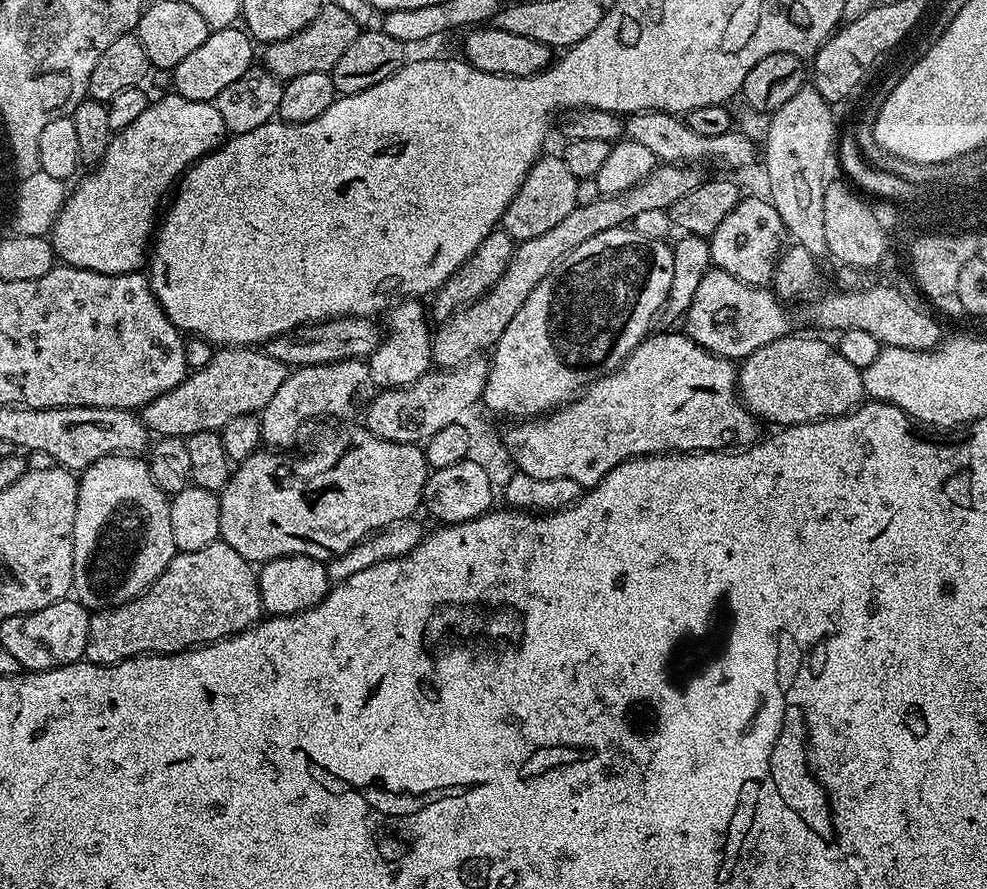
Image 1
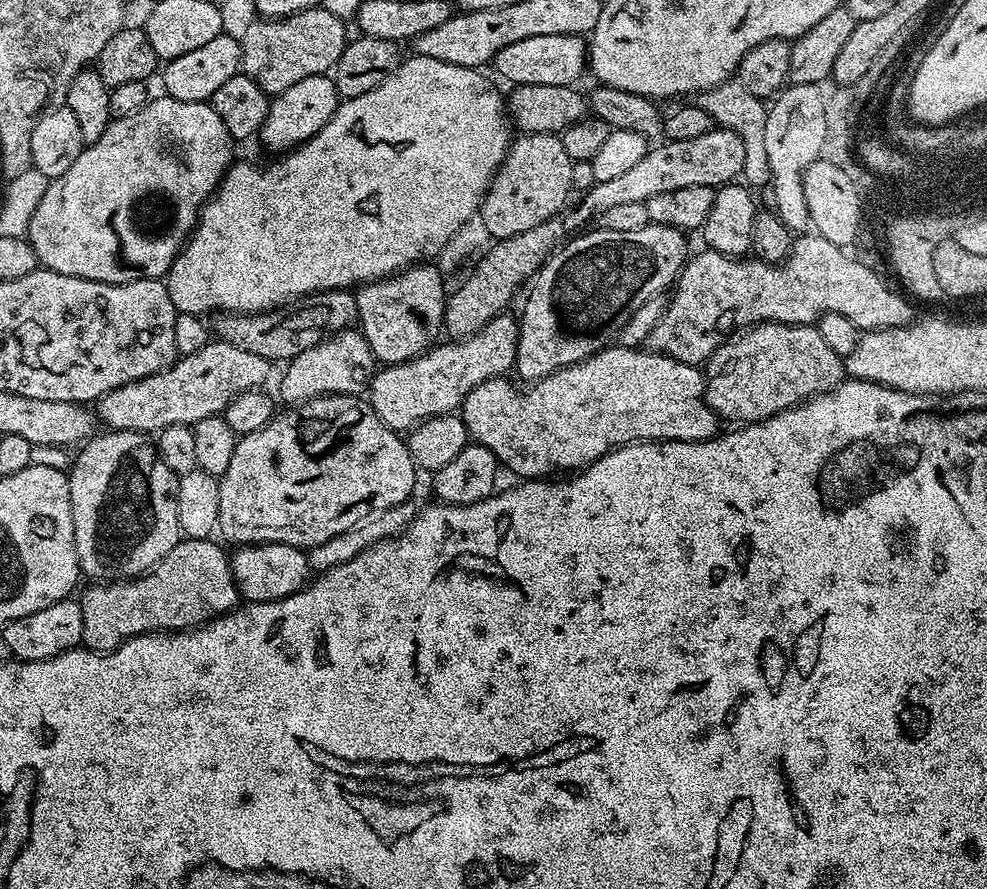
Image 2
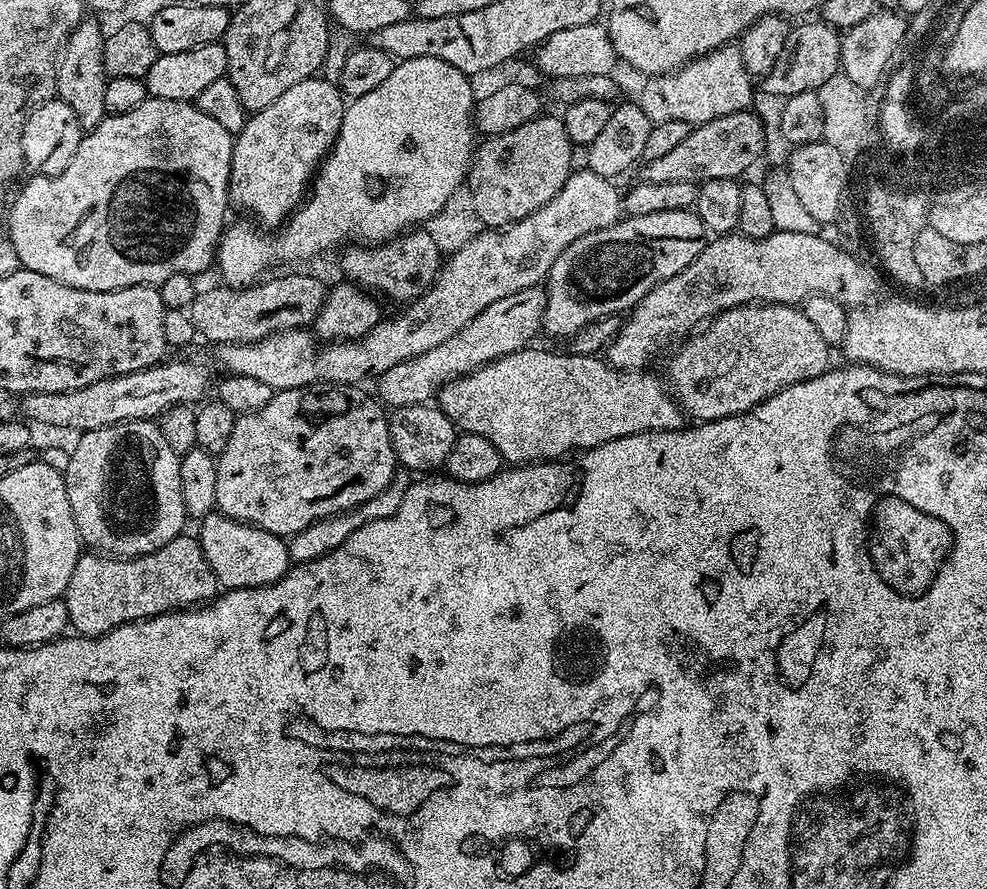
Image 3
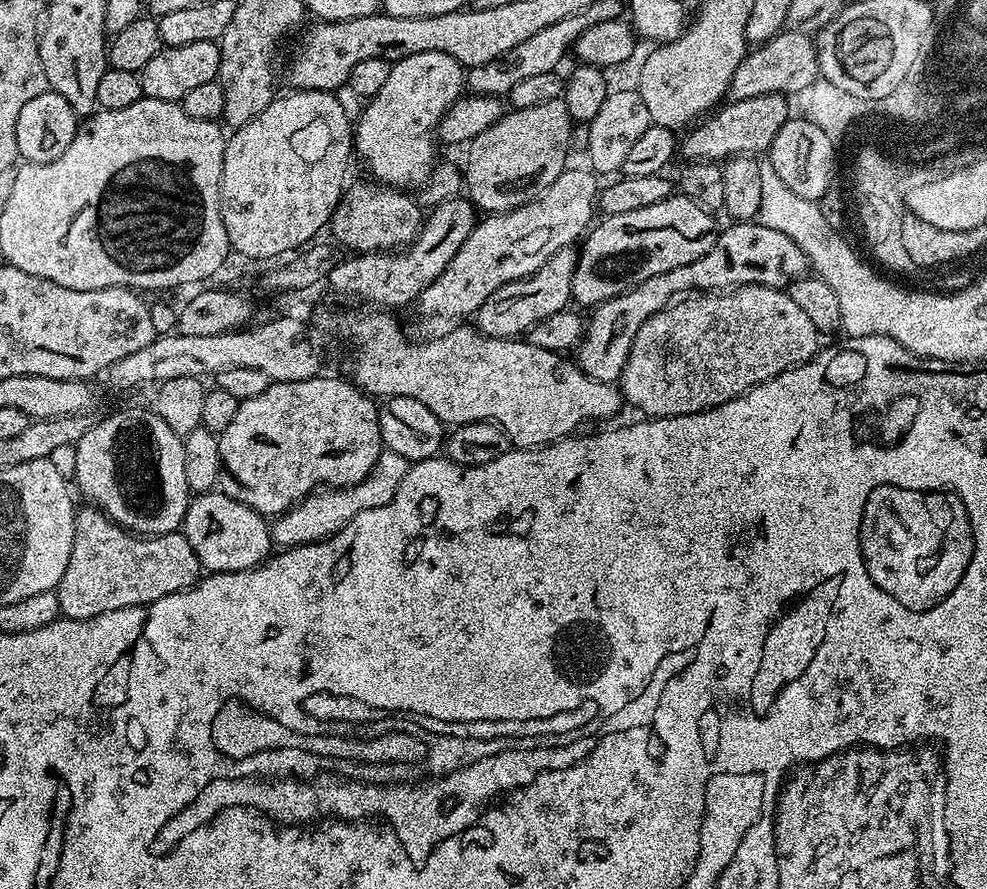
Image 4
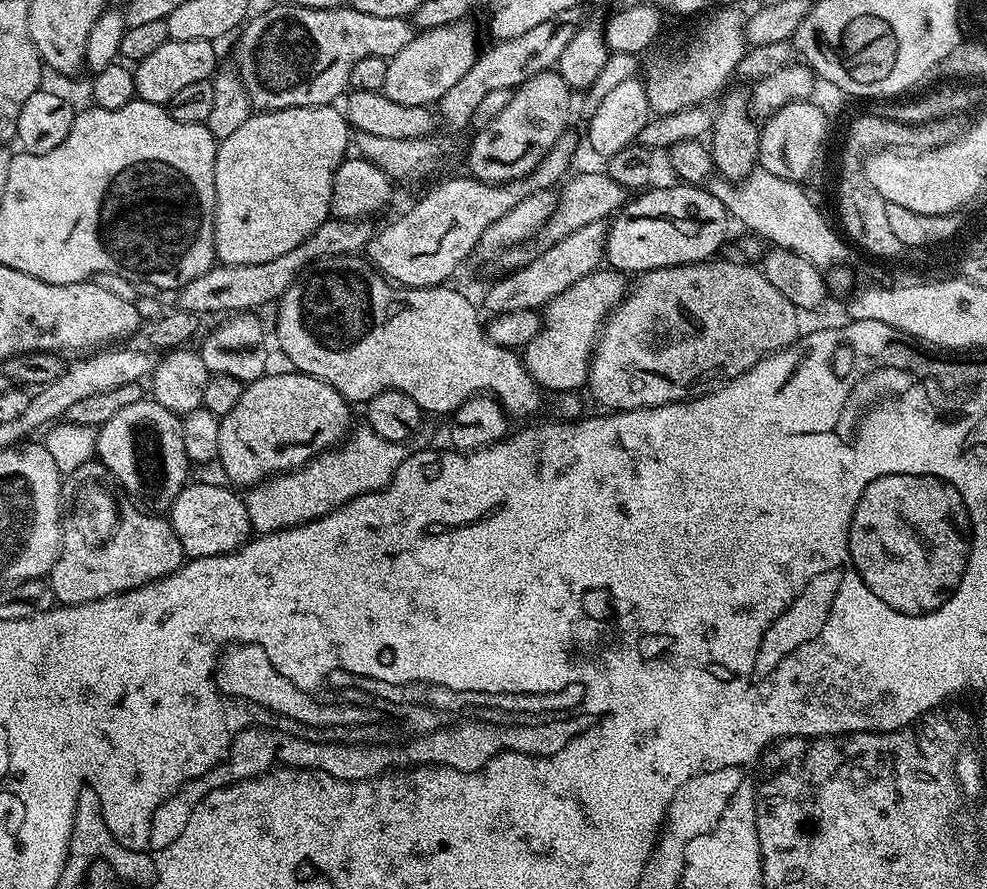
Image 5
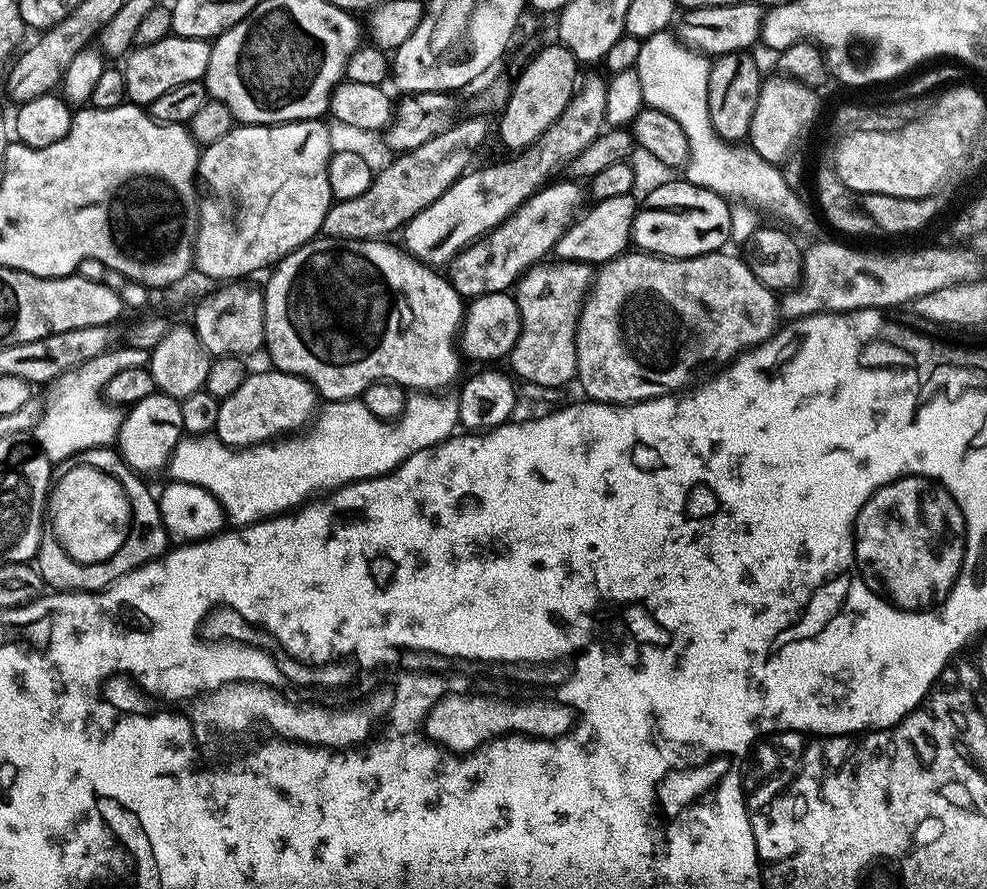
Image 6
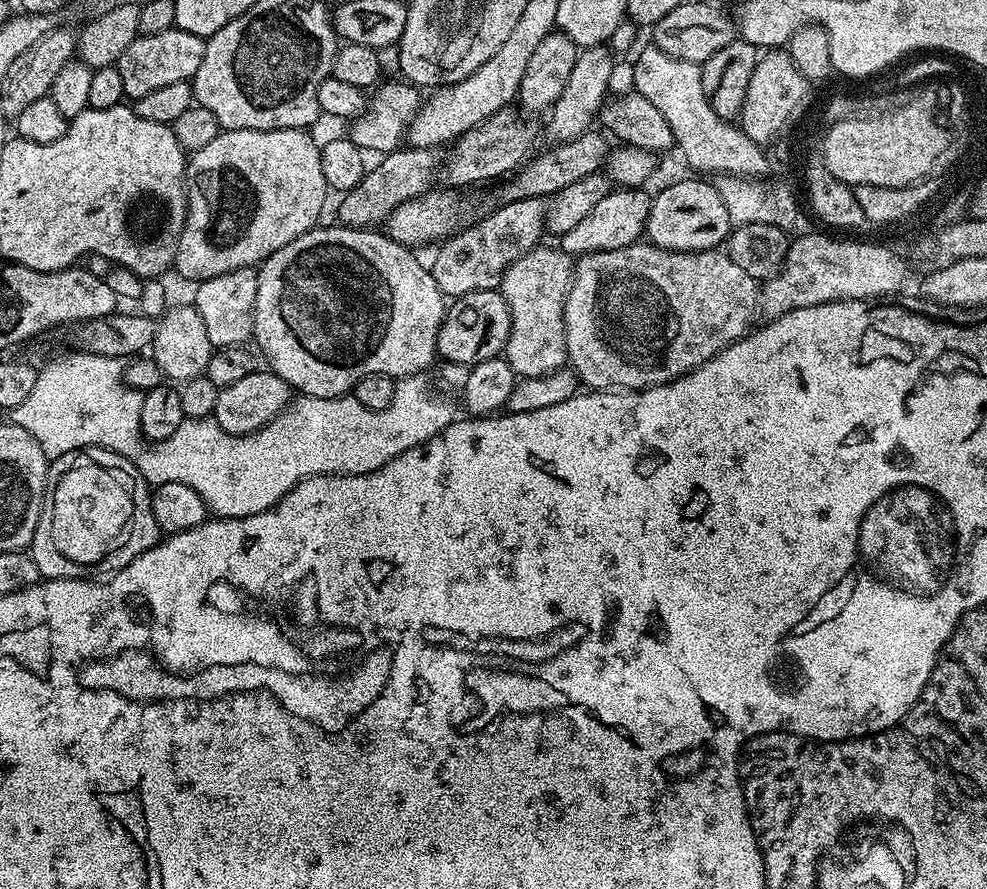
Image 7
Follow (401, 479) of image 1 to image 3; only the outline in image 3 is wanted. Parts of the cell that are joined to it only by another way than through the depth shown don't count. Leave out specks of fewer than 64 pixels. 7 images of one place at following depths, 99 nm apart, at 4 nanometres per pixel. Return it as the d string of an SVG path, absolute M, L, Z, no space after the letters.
M325 384L311 388L295 388L294 390L273 391L270 402L262 406L257 412L246 412L237 415L234 430L230 430L230 442L226 442L216 461L218 474L218 490L216 491L216 508L221 516L228 516L231 520L240 520L243 524L253 524L262 530L270 530L270 534L287 538L306 530L314 522L326 520L329 516L338 516L360 507L361 504L372 500L392 485L398 471L398 461L394 454L394 446L390 442L388 429L389 413L385 405L371 391L363 392L363 387L354 384Z

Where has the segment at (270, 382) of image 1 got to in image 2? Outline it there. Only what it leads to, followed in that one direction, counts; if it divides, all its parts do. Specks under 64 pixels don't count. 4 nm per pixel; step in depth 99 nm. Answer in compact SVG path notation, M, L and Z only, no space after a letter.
M219 338L202 346L196 353L180 356L176 363L158 374L150 374L138 382L118 386L95 401L94 411L109 429L121 432L158 434L170 426L194 425L202 418L219 416L224 407L238 394L251 388L260 388L268 380L270 361L250 354L250 350L238 350L230 342Z

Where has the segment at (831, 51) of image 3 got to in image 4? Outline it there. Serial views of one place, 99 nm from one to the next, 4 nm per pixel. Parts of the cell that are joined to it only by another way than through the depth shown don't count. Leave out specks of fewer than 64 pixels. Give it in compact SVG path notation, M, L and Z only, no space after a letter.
M780 32L767 43L753 47L736 68L730 82L735 99L758 98L762 94L797 94L820 76L815 39L806 32Z

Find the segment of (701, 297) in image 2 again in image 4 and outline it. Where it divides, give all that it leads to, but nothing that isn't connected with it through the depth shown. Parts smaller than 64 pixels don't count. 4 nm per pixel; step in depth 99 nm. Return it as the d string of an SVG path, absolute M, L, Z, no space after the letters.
M732 222L729 225L725 232L723 229L717 235L714 246L702 254L702 258L694 258L694 262L686 262L686 266L666 270L666 274L654 274L591 309L592 317L589 315L586 320L586 335L574 352L575 363L586 375L600 384L619 381L642 322L685 294L697 290L714 292L741 288L744 284L761 284L784 290L809 271L806 254L791 238L786 238L782 230L770 230L770 226L759 222Z

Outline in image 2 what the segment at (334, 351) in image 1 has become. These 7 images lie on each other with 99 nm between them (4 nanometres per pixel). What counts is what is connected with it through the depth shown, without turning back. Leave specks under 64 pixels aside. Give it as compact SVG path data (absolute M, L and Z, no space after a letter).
M331 288L325 292L313 292L299 302L285 307L283 310L271 312L225 312L215 313L216 321L210 324L211 331L230 346L238 346L238 350L250 350L250 354L258 354L258 358L266 358L270 362L287 362L293 360L302 350L310 350L318 342L322 342L333 332L342 332L357 323L356 298L347 288Z

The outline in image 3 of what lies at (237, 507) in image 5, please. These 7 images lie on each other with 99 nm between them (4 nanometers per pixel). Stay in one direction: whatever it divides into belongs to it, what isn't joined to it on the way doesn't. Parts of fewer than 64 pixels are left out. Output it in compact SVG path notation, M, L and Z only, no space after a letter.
M216 510L209 512L199 524L198 539L202 554L206 554L206 562L210 562L210 570L214 570L217 585L221 589L261 588L267 584L277 584L288 572L288 545L281 537L270 534L270 530L231 520Z

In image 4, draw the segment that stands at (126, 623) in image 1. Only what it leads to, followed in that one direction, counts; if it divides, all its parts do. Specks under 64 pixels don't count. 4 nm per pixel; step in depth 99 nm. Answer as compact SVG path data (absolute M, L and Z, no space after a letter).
M177 530L168 532L160 536L160 544L154 544L154 560L136 560L136 562L126 562L126 578L98 578L92 576L100 568L110 568L102 564L92 564L92 562L72 562L70 568L66 568L62 576L62 582L55 589L58 598L61 615L70 620L89 620L97 617L98 614L109 613L110 610L120 610L138 605L144 607L150 602L164 598L168 594L183 592L186 588L193 588L196 581L201 579L202 569L190 542L184 537L183 531Z

